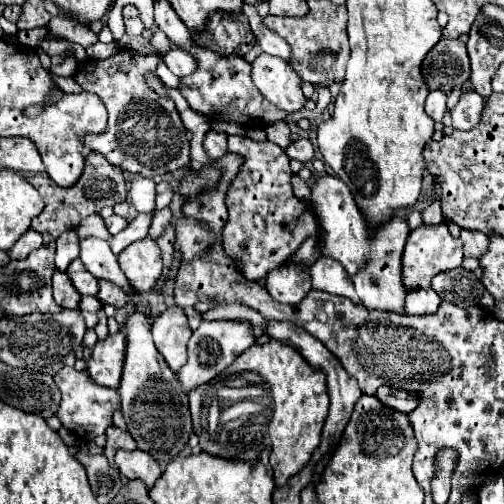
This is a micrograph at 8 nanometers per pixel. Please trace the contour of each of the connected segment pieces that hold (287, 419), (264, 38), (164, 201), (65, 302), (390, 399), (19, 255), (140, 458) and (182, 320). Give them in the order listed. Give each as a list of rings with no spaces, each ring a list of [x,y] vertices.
[[[280,340],[252,346],[244,354],[240,354],[226,372],[230,376],[246,370],[260,372],[260,378],[272,398],[272,418],[268,422],[264,444],[268,446],[270,438],[270,464],[274,470],[274,482],[276,488],[282,488],[296,472],[300,472],[310,462],[314,450],[320,444],[322,424],[328,416],[326,380],[322,380],[322,374],[314,372],[314,368],[310,368],[310,364],[306,364],[306,360],[302,360],[302,356],[290,344]]]
[[[244,4],[242,10],[244,10],[244,14],[246,14],[248,20],[250,20],[250,28],[252,28],[252,32],[254,32],[254,36],[256,36],[256,42],[260,44],[262,52],[272,54],[272,56],[278,56],[278,58],[290,62],[290,60],[292,60],[292,54],[290,54],[290,46],[286,44],[286,40],[282,40],[280,36],[276,36],[274,32],[270,32],[270,30],[262,24],[262,18],[258,16],[258,12],[256,12],[254,6]]]
[[[160,182],[160,184],[156,186],[156,210],[162,210],[162,208],[166,208],[166,206],[170,204],[172,196],[174,196],[174,190],[172,190],[172,186],[170,186],[168,182]]]
[[[54,272],[54,280],[52,280],[52,290],[54,290],[54,300],[66,308],[66,310],[80,310],[80,296],[78,292],[74,292],[74,286],[70,284],[70,278],[64,272]]]
[[[378,388],[376,396],[378,396],[378,400],[382,400],[382,404],[388,404],[390,408],[394,408],[398,412],[406,412],[406,414],[418,406],[418,394],[408,392],[408,390]]]
[[[28,230],[26,234],[22,234],[18,238],[18,242],[8,250],[8,256],[10,260],[24,260],[32,250],[40,248],[42,246],[42,234],[34,232],[34,230]]]
[[[118,450],[116,452],[116,464],[122,472],[122,476],[126,476],[128,480],[138,478],[142,480],[148,488],[154,486],[154,482],[160,478],[160,466],[158,462],[142,452],[142,450],[134,450],[134,452],[126,452],[126,450]]]
[[[174,306],[156,316],[152,324],[152,336],[158,352],[164,356],[172,372],[178,372],[188,360],[188,340],[192,336],[182,308]]]

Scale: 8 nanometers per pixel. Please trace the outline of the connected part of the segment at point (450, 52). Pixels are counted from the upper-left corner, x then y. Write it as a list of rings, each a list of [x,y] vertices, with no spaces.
[[[440,40],[422,62],[422,76],[430,90],[450,92],[456,84],[464,84],[470,78],[470,60],[466,54],[466,44],[462,40]]]

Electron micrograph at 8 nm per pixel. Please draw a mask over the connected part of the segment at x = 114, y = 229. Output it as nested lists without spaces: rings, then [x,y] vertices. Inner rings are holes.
[[[112,214],[110,218],[106,218],[104,222],[106,222],[106,228],[108,228],[108,232],[110,232],[110,234],[118,234],[118,232],[128,224],[128,222],[126,222],[126,218],[116,216],[116,214]]]

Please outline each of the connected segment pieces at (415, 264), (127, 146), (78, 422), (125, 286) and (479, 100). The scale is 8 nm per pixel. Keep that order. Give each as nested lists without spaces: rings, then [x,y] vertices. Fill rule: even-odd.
[[[438,224],[438,226],[420,226],[416,230],[410,232],[406,248],[404,248],[404,260],[402,260],[402,272],[404,272],[404,284],[408,290],[414,288],[428,288],[430,280],[446,270],[458,268],[462,262],[462,240],[454,238],[446,224]]]
[[[120,50],[116,56],[110,56],[108,60],[88,60],[78,66],[74,80],[86,90],[102,98],[108,110],[108,128],[104,134],[90,134],[84,138],[84,146],[102,154],[110,164],[120,166],[122,170],[130,174],[140,174],[144,178],[156,178],[168,172],[176,172],[180,168],[186,168],[190,164],[190,142],[186,140],[186,128],[176,112],[176,106],[172,100],[158,98],[146,84],[142,74],[148,70],[156,70],[158,58],[156,56],[140,56],[132,50]]]
[[[66,366],[58,374],[54,374],[54,382],[56,382],[56,386],[58,386],[60,394],[62,394],[62,400],[60,400],[56,416],[60,418],[64,428],[68,428],[74,434],[82,432],[82,434],[86,434],[90,438],[96,438],[96,436],[102,436],[114,424],[112,416],[120,408],[120,400],[118,400],[118,392],[116,390],[96,386],[90,380],[88,372],[76,372],[70,366]]]
[[[100,238],[82,240],[80,242],[80,260],[84,262],[86,270],[92,276],[104,278],[104,280],[120,286],[124,292],[134,294],[134,288],[130,286],[130,282],[126,280],[126,276],[118,268],[116,256],[112,254],[112,250],[110,250],[106,240],[100,240]]]
[[[468,90],[460,96],[458,104],[452,108],[450,116],[452,116],[452,126],[458,130],[470,130],[480,122],[480,112],[484,106],[484,98],[474,92]]]

